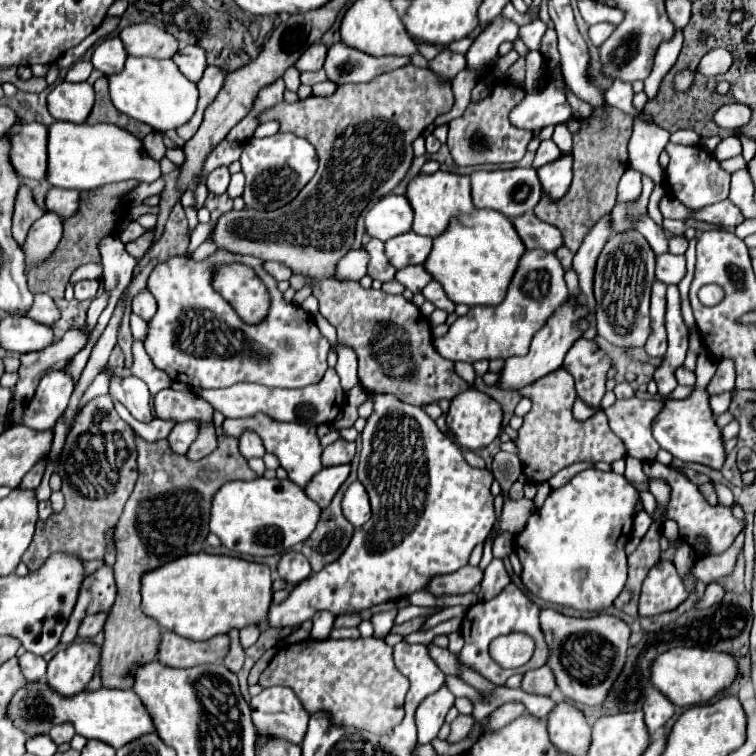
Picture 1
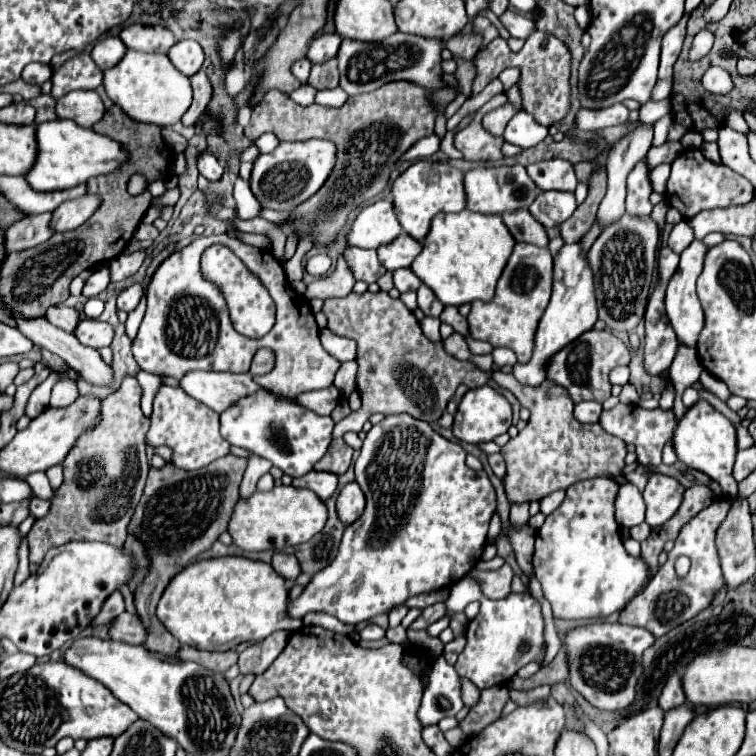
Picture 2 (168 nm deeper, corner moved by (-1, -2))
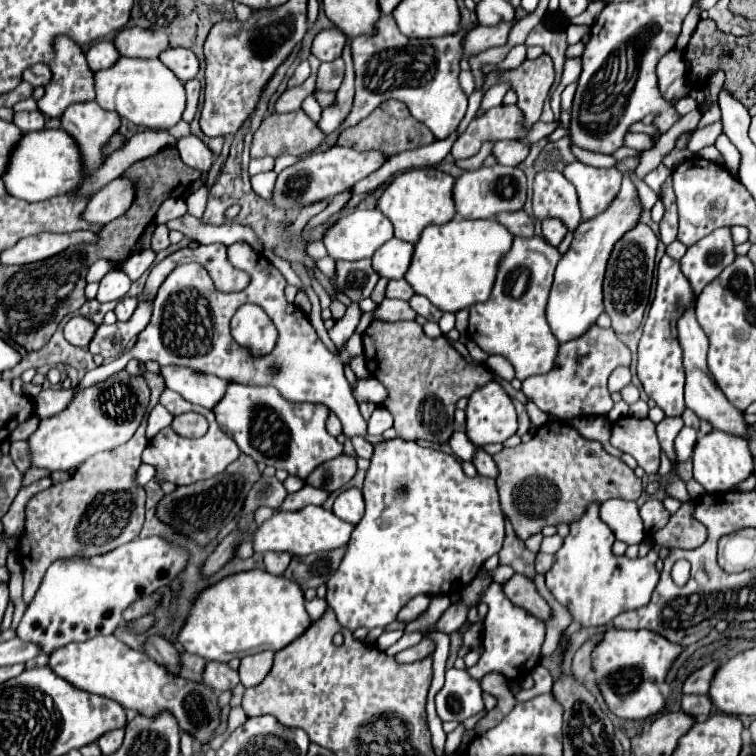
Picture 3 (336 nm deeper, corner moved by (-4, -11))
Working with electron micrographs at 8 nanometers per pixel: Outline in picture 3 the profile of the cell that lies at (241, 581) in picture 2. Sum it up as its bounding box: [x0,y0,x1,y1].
[178,569,310,663]

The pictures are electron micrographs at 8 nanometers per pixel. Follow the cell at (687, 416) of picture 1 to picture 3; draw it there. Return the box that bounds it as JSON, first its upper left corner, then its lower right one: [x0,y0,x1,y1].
[692,431,754,493]

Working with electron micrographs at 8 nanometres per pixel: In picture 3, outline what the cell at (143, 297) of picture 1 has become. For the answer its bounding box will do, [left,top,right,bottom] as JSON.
[114,297,138,321]

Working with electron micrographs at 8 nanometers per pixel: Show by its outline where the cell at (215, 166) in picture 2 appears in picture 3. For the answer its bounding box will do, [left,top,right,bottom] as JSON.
[176,135,214,171]

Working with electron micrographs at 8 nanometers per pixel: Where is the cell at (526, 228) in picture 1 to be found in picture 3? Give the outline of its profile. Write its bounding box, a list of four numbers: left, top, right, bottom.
[494,209,534,237]

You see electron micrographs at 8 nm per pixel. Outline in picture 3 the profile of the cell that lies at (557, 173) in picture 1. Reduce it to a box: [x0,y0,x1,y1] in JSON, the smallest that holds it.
[542,219,566,247]

